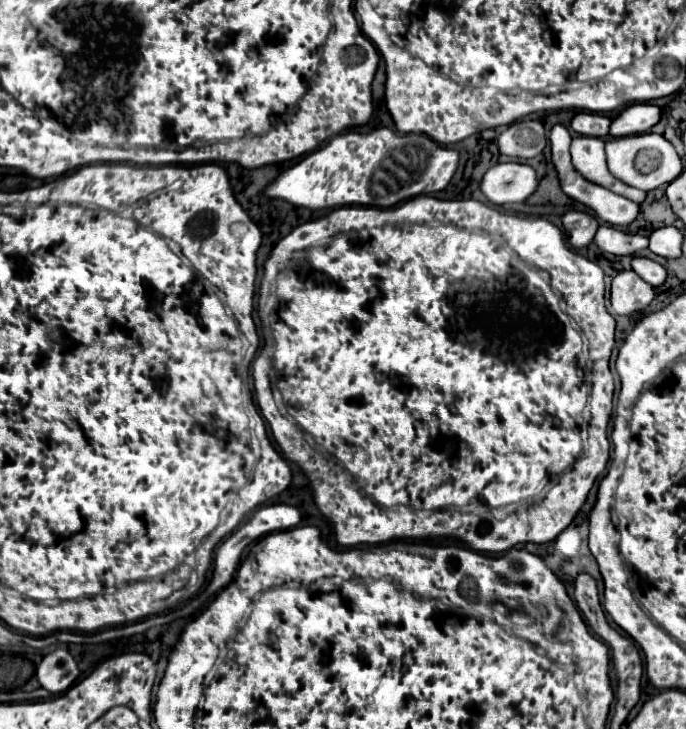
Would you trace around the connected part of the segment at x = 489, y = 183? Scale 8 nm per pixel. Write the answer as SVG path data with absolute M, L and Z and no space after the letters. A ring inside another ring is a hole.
M497 163L481 181L481 191L495 205L525 203L537 187L539 179L535 169L523 163Z

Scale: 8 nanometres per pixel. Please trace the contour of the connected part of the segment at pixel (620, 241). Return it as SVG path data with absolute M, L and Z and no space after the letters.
M599 227L595 235L595 243L599 249L613 253L613 255L629 255L635 257L641 251L649 247L649 239L641 235L629 235L623 231L617 231L615 227Z

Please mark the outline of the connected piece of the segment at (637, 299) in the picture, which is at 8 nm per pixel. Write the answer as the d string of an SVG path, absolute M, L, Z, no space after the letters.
M621 271L613 277L611 309L617 315L633 315L643 311L655 297L655 291L635 271Z

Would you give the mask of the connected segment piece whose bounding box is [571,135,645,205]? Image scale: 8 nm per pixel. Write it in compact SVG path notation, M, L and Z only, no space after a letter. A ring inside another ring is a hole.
M575 135L573 143L571 143L571 157L573 157L575 169L585 179L619 193L619 195L635 201L637 205L641 205L645 201L645 191L629 187L609 173L607 163L605 163L605 143L603 143L603 139Z

